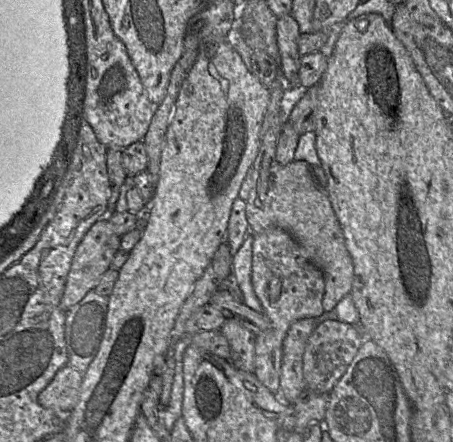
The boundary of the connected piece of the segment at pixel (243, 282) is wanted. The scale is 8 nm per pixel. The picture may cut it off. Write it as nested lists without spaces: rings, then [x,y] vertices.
[[[246,236],[243,244],[232,258],[232,272],[235,283],[241,290],[246,306],[263,314],[263,307],[257,298],[251,280],[252,243],[254,236]]]

